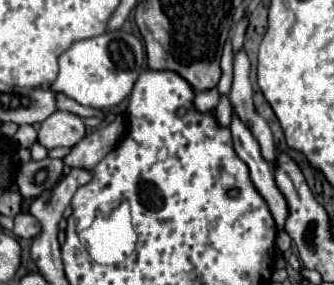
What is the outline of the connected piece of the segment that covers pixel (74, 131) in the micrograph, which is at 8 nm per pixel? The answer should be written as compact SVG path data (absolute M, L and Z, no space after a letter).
M57 111L41 123L37 141L47 151L55 147L71 149L75 147L75 143L79 143L79 139L83 139L83 135L85 135L85 123L81 117L67 111Z

